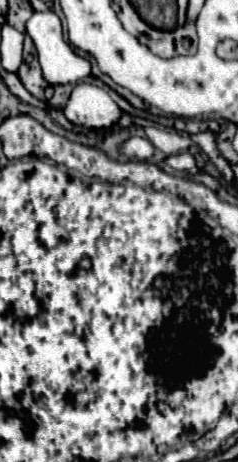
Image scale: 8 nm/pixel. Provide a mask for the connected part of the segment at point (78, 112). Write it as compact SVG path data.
M77 84L63 112L71 124L89 130L111 128L119 124L123 116L121 108L111 100L111 96L93 84Z

